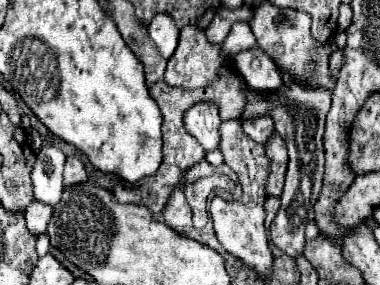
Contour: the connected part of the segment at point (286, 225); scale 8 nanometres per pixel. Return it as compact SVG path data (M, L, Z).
M282 84L278 92L250 92L250 88L246 88L244 94L246 94L246 108L240 120L256 116L272 116L276 132L288 144L290 162L288 162L284 192L280 196L282 206L270 226L270 238L274 246L278 246L292 258L302 256L304 228L314 220L314 204L322 186L322 174L324 174L322 134L324 134L324 120L330 108L330 92L322 88L320 90L300 88L300 84L296 84L296 88L284 88Z

